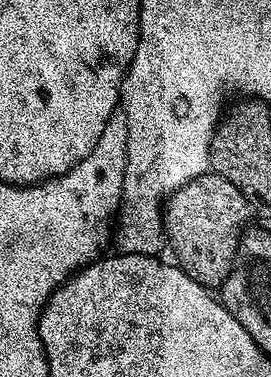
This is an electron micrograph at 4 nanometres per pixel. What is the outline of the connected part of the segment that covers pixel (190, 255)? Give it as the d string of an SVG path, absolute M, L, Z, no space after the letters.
M212 172L200 174L195 180L183 184L183 188L166 198L163 207L165 240L168 249L173 249L176 265L191 276L191 280L210 288L220 288L234 269L239 235L249 214L251 207L243 192L223 176Z

